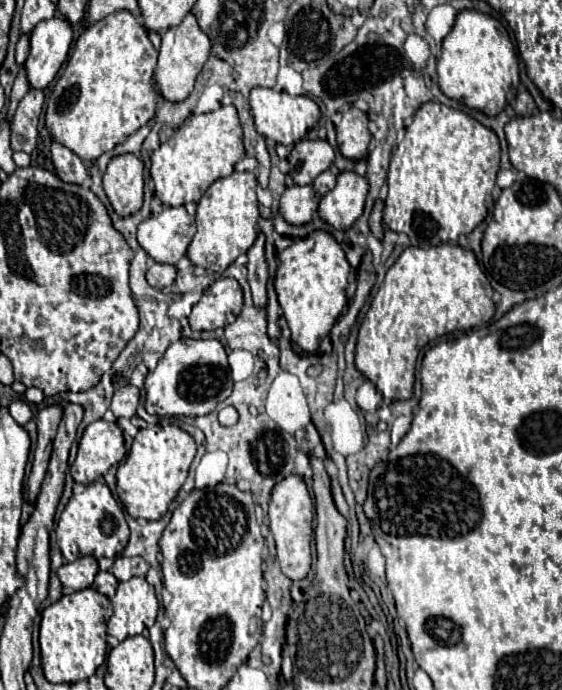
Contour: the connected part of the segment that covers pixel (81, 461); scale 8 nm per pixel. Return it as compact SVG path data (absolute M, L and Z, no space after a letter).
M95 420L81 436L79 452L71 466L71 476L75 482L91 484L99 480L113 464L121 462L125 452L125 440L119 426L115 422Z

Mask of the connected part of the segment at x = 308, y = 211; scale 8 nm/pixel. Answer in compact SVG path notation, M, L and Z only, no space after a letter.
M289 186L281 196L281 216L289 224L307 224L317 206L319 194L311 186Z

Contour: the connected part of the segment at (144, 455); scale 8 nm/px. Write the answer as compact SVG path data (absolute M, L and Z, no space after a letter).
M155 424L139 430L125 462L119 464L117 470L117 496L127 514L131 518L159 520L183 486L189 466L195 458L195 450L195 440L179 426L165 424L163 428L161 424Z

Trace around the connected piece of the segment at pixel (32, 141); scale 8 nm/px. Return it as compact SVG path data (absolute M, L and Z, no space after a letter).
M29 88L29 92L23 96L23 100L17 106L17 112L13 116L13 132L11 132L11 148L13 150L23 150L31 154L37 146L37 124L39 124L39 114L43 108L43 90Z

